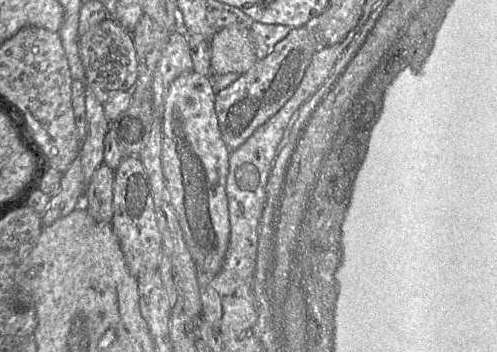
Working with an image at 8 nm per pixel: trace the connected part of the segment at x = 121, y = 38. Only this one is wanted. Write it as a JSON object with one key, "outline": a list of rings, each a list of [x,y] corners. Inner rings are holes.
{"outline":[[[105,18],[79,39],[79,56],[85,76],[98,100],[105,104],[118,92],[131,92],[138,77],[132,34],[116,20]]]}

